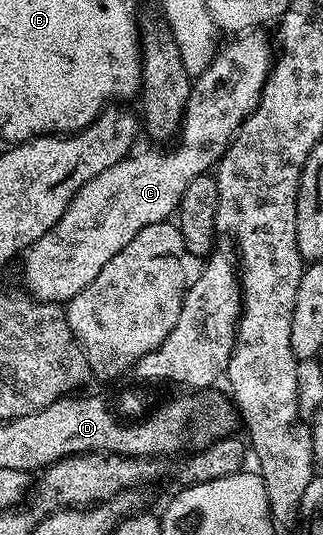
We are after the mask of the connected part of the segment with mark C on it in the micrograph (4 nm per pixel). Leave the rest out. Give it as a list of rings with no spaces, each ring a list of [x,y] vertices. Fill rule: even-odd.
[[[246,31],[231,41],[234,41],[231,45],[223,44],[214,54],[213,63],[201,75],[193,78],[188,107],[182,120],[180,140],[177,142],[179,145],[174,150],[154,147],[158,149],[135,152],[120,163],[108,167],[108,171],[100,171],[96,179],[84,183],[84,187],[76,191],[64,215],[60,215],[58,225],[40,239],[36,239],[36,243],[25,250],[26,262],[22,265],[22,277],[27,285],[25,288],[39,301],[65,303],[80,295],[80,291],[84,291],[84,287],[88,287],[92,279],[100,275],[104,263],[108,263],[112,255],[120,255],[120,251],[124,251],[124,247],[128,247],[128,243],[132,243],[132,239],[136,239],[136,235],[140,235],[144,227],[173,218],[186,185],[192,183],[192,179],[196,179],[200,174],[210,173],[222,160],[230,146],[230,140],[241,127],[242,120],[258,105],[264,83],[270,78],[272,64],[272,41],[271,38],[269,41],[262,31]]]

